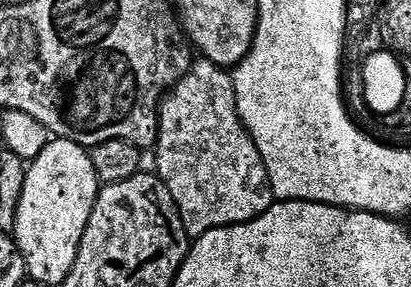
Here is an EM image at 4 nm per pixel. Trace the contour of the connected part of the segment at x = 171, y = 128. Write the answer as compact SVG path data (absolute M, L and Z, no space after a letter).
M203 59L193 60L191 71L164 94L160 102L160 130L154 146L155 153L155 172L166 183L170 195L174 195L178 215L189 238L201 237L206 235L206 231L214 231L218 227L253 221L274 203L266 163L262 155L258 155L258 147L242 123L236 106L232 73L223 65Z

